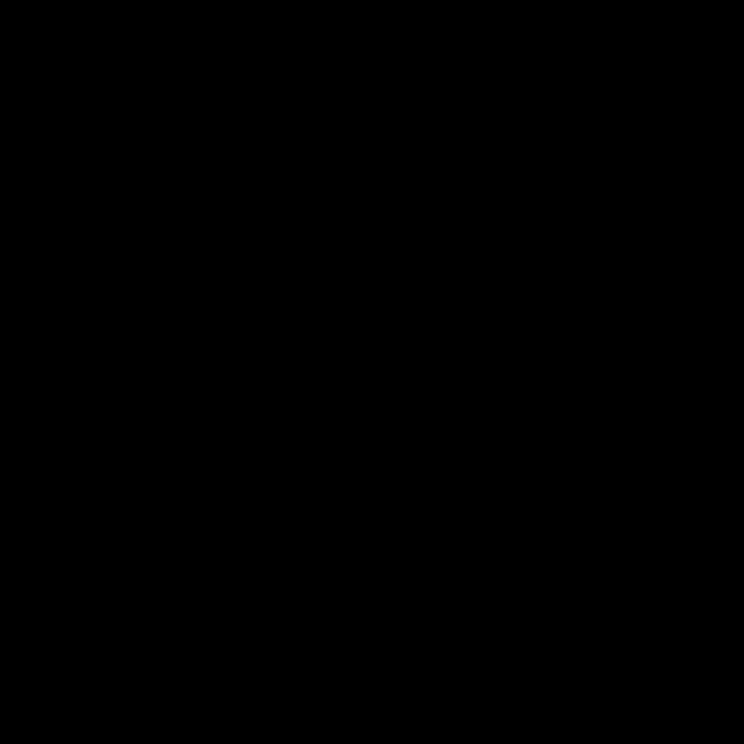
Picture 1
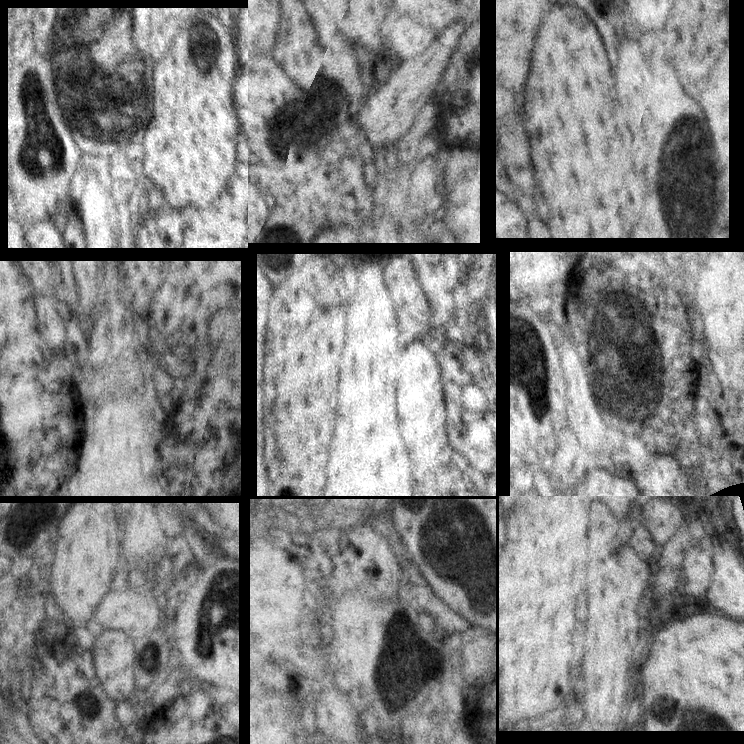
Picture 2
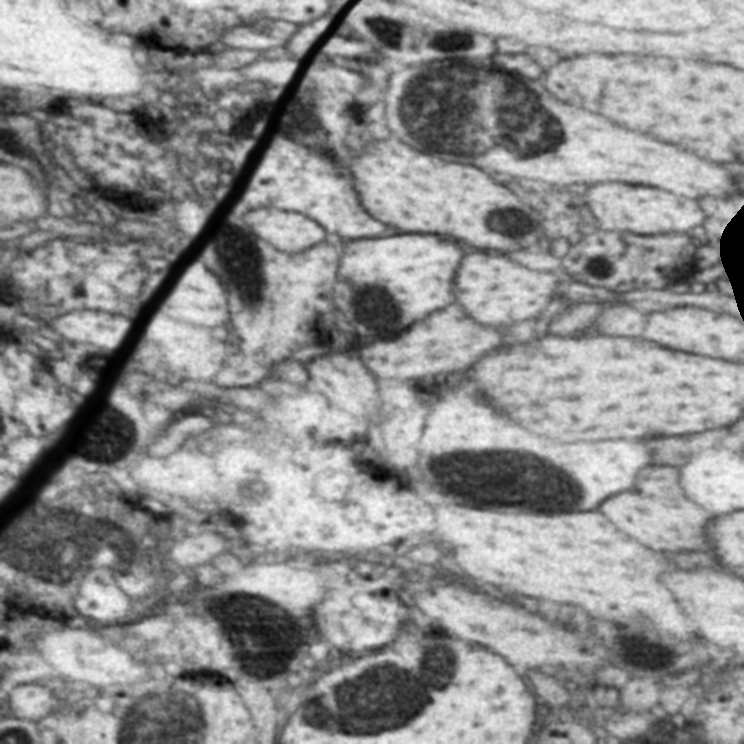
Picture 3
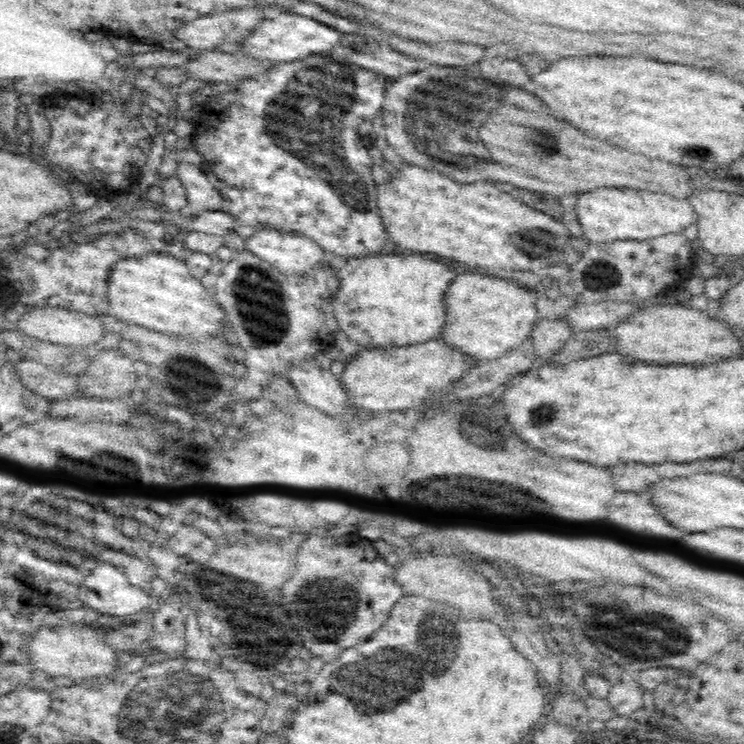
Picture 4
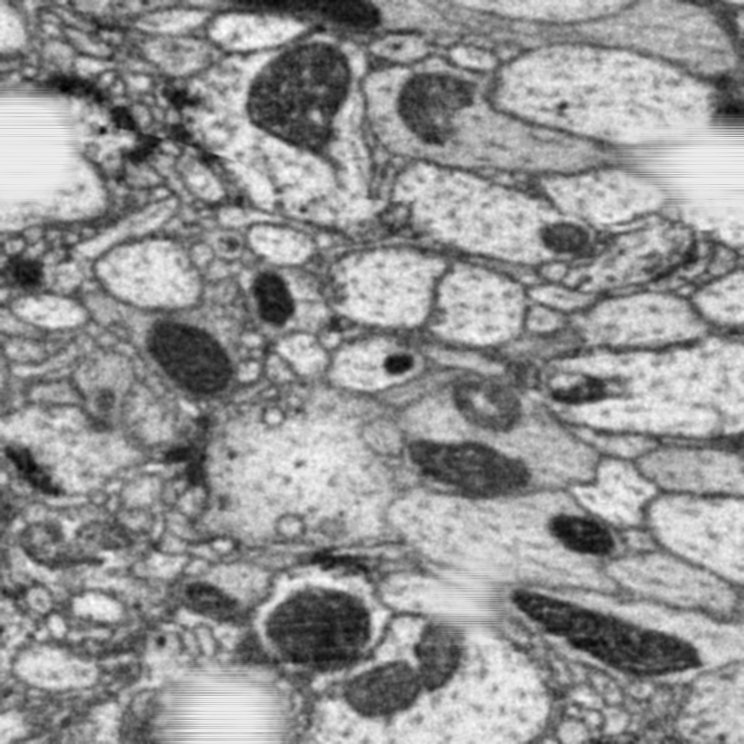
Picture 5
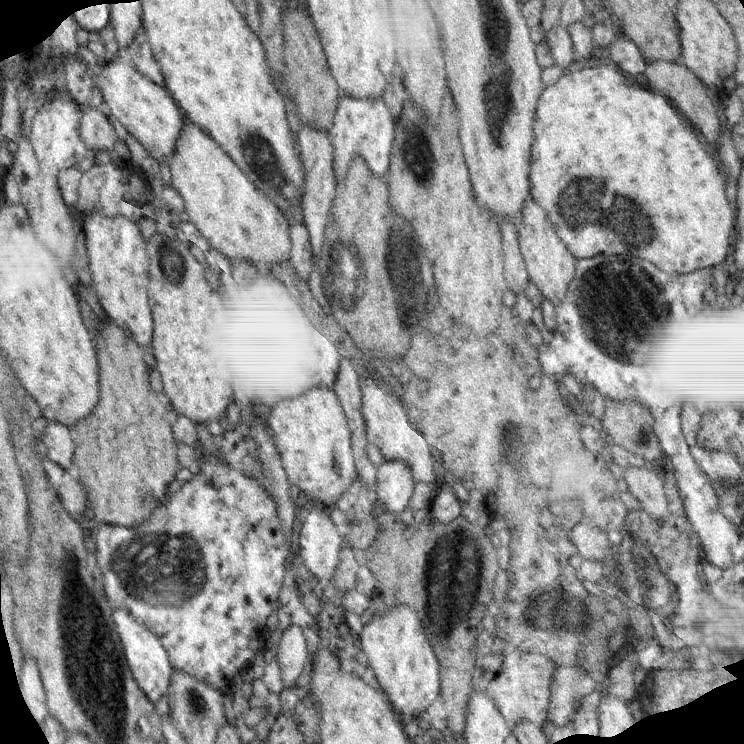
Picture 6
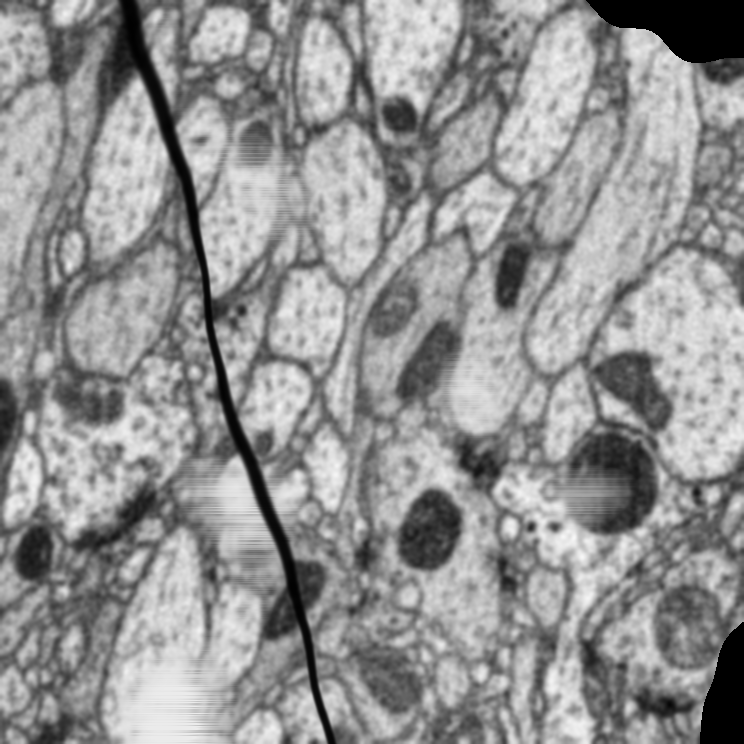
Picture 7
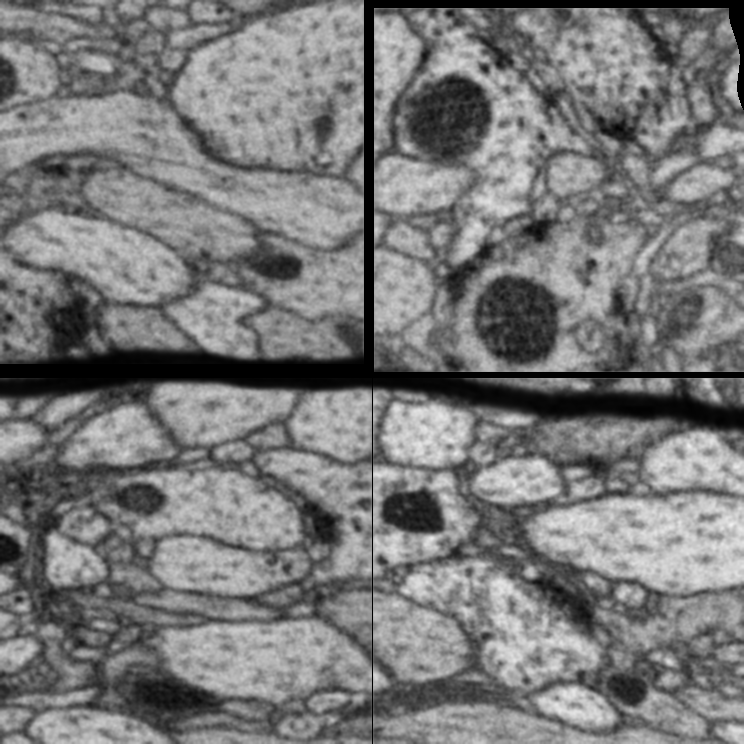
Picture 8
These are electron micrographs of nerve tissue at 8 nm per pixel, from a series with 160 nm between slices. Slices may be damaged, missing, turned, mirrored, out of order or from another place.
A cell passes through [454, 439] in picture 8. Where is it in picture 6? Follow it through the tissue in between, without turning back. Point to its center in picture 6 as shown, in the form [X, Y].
[311, 431]

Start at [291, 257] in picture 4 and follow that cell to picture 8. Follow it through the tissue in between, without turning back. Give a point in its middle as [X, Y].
[516, 480]

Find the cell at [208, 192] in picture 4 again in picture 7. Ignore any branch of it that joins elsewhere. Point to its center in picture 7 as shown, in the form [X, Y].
[129, 572]

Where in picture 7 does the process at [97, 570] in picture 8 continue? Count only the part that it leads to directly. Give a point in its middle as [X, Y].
[222, 32]

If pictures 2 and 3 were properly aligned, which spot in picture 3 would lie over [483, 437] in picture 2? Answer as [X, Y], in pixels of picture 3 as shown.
[602, 265]

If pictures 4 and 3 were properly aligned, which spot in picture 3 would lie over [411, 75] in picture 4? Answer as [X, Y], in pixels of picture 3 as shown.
[405, 63]

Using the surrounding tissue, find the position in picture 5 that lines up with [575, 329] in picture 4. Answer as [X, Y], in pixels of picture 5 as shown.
[588, 316]

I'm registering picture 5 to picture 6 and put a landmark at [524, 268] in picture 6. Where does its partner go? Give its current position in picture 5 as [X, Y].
[394, 562]

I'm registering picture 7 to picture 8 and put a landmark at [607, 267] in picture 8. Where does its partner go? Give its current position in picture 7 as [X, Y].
[457, 632]

